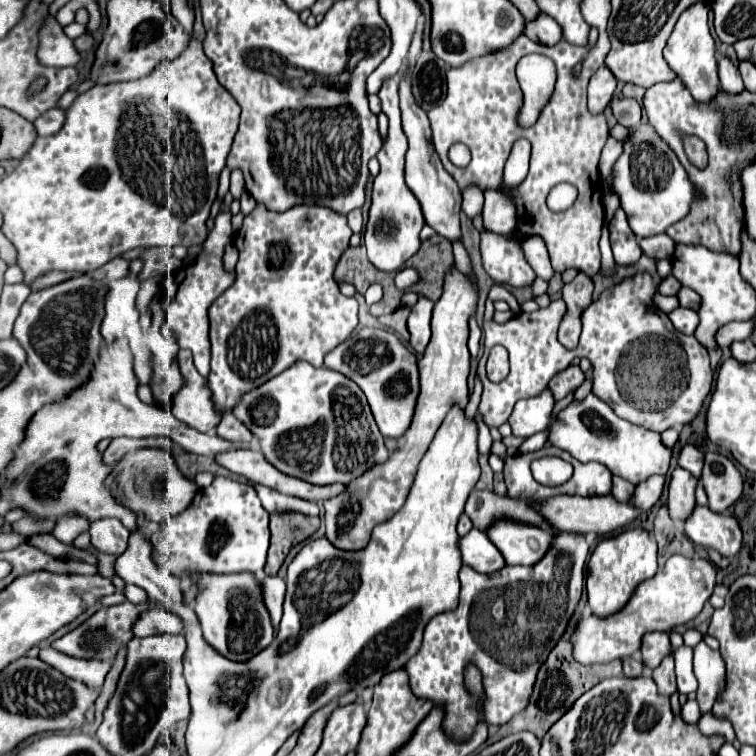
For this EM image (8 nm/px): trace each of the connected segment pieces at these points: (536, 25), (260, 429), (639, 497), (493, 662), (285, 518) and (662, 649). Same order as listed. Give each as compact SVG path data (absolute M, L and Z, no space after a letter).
M538 13L532 21L526 21L524 35L542 45L556 45L562 39L562 29L552 17Z
M298 361L282 375L248 391L248 405L236 405L230 413L258 437L266 461L278 471L314 485L348 483L374 463L388 459L384 437L374 423L360 387L338 371L318 369L306 361Z
M652 475L650 479L636 485L628 503L636 505L636 509L640 509L640 511L648 511L660 499L662 489L664 489L664 477L662 475Z
M558 531L554 533L552 549L532 567L504 567L500 573L482 575L476 573L472 567L460 569L460 603L454 611L440 613L438 617L432 617L424 629L422 645L408 661L406 669L410 675L410 687L416 697L424 697L434 701L434 705L446 705L446 719L444 725L450 733L458 735L460 739L466 739L476 721L476 699L466 691L462 681L464 667L472 661L478 665L484 677L484 715L490 725L504 725L508 723L516 713L524 711L536 681L538 667L548 657L554 643L562 637L566 631L566 625L580 601L582 587L584 587L584 563L588 557L588 539L580 533L568 533Z
M284 513L284 515L272 515L270 517L270 549L268 549L268 561L266 561L266 575L276 575L282 567L288 551L308 539L320 525L318 517L304 517L298 513Z
M646 633L640 651L642 651L642 663L650 669L656 669L660 661L670 653L668 633Z

